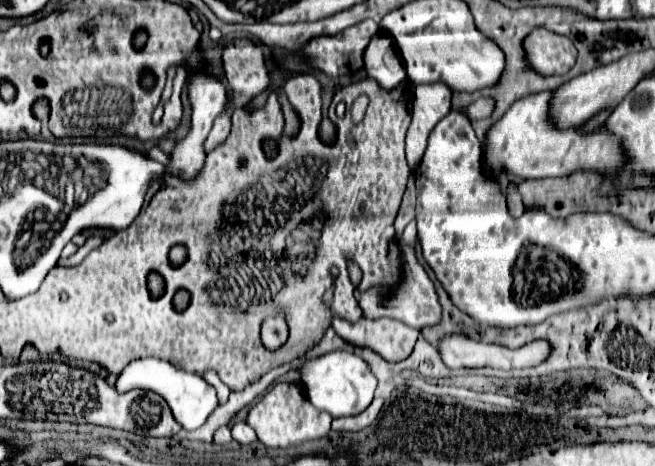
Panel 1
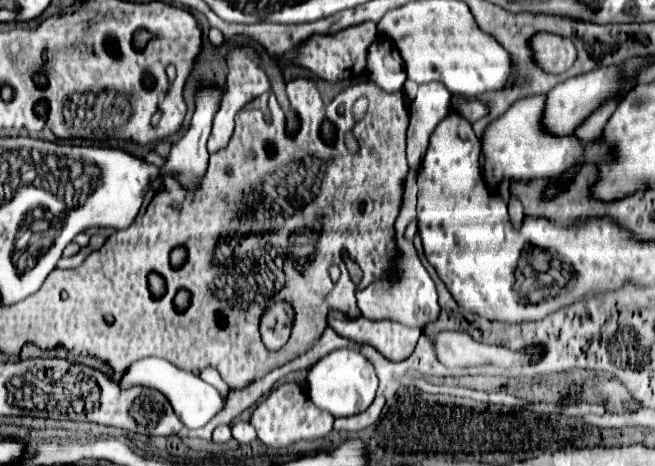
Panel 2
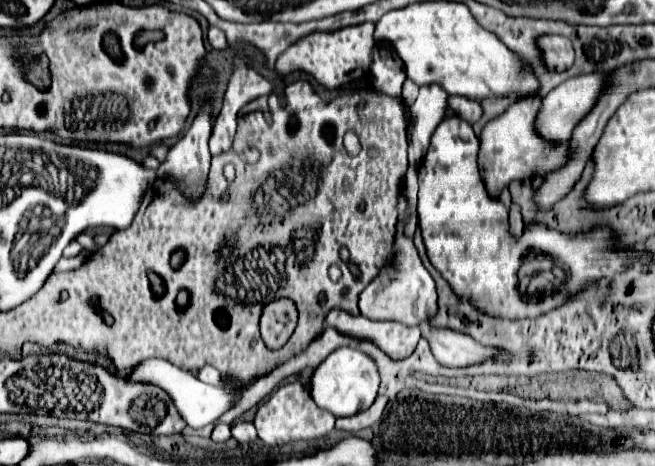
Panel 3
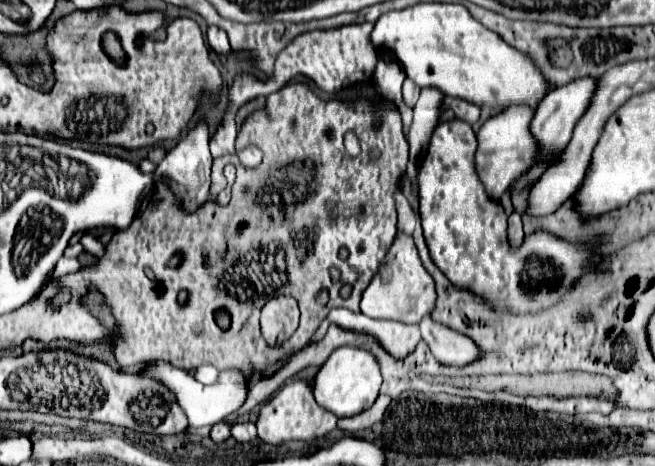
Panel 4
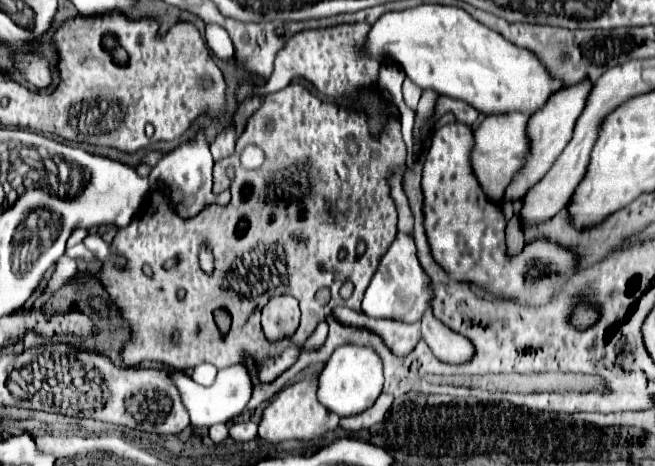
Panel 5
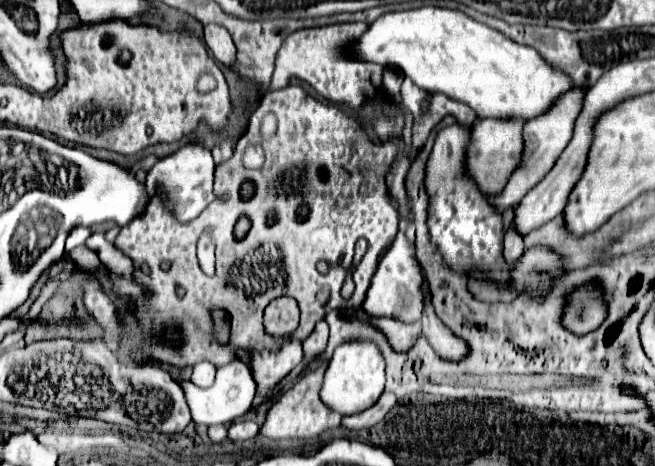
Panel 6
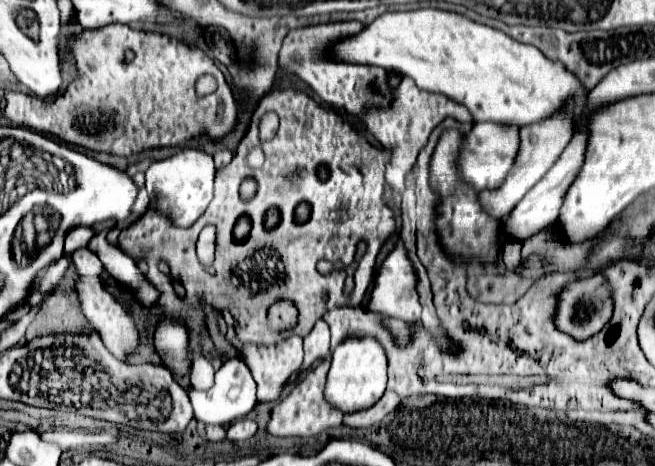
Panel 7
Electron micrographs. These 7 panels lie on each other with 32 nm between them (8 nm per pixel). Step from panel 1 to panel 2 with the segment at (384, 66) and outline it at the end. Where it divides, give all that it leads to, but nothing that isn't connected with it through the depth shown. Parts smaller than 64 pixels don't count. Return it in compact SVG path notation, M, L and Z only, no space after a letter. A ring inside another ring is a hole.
M376 38L368 48L368 78L386 92L398 92L406 82L404 60L390 40Z

